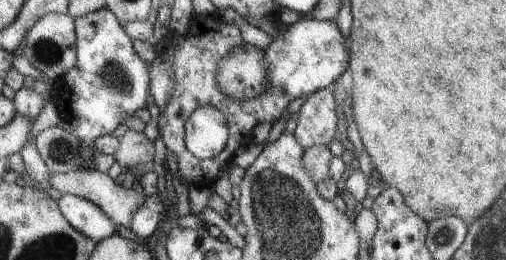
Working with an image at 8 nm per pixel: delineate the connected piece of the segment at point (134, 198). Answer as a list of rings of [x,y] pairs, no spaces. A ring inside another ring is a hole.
[[[92,168],[80,169],[65,174],[49,171],[49,185],[54,187],[54,189],[58,189],[62,194],[74,194],[75,196],[86,198],[88,201],[95,202],[117,226],[123,225],[127,228],[131,227],[133,216],[143,205],[146,196],[144,193],[138,193],[136,190],[127,189],[120,184],[116,184],[108,176],[108,173],[99,172]]]

